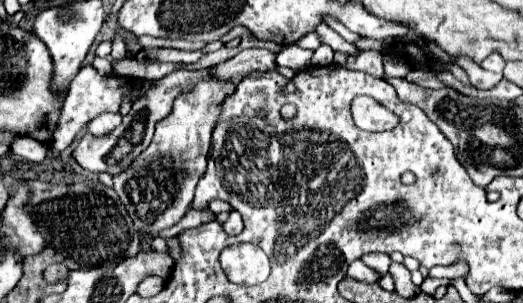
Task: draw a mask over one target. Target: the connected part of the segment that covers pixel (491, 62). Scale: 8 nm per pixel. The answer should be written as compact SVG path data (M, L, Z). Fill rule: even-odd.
M490 54L482 64L480 64L484 70L490 70L490 72L502 72L504 70L504 58L500 54Z

